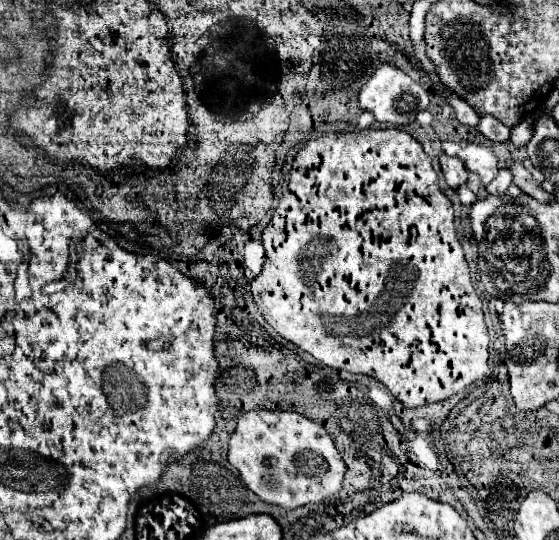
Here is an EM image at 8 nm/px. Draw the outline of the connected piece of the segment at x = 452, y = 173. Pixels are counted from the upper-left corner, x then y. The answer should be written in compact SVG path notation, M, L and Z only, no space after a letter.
M442 154L440 156L440 168L442 168L442 174L446 178L446 186L448 188L460 188L462 184L466 184L468 180L468 172L464 168L464 164L460 162L460 158L452 158L452 156L446 156Z

